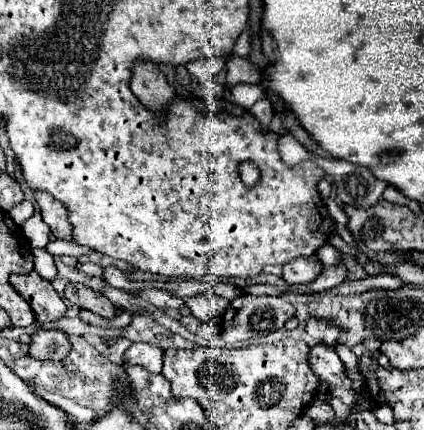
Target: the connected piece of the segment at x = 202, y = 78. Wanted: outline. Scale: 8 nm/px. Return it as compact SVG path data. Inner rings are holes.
M205 58L205 60L193 60L193 62L187 62L185 68L189 70L191 78L199 84L199 86L207 86L209 80L215 78L215 74L223 68L223 62L219 62L217 58Z

